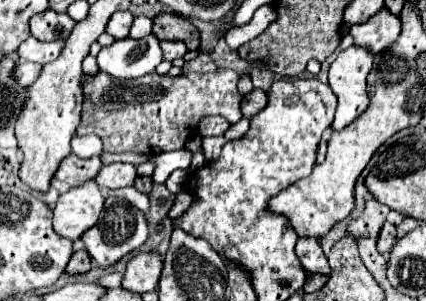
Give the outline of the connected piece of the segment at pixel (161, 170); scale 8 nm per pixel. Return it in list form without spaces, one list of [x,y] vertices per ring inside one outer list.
[[[180,149],[180,151],[170,151],[170,153],[160,153],[160,155],[150,155],[148,161],[154,163],[154,173],[152,173],[152,183],[160,185],[168,179],[168,175],[176,169],[188,169],[192,161],[192,151],[190,149]]]

